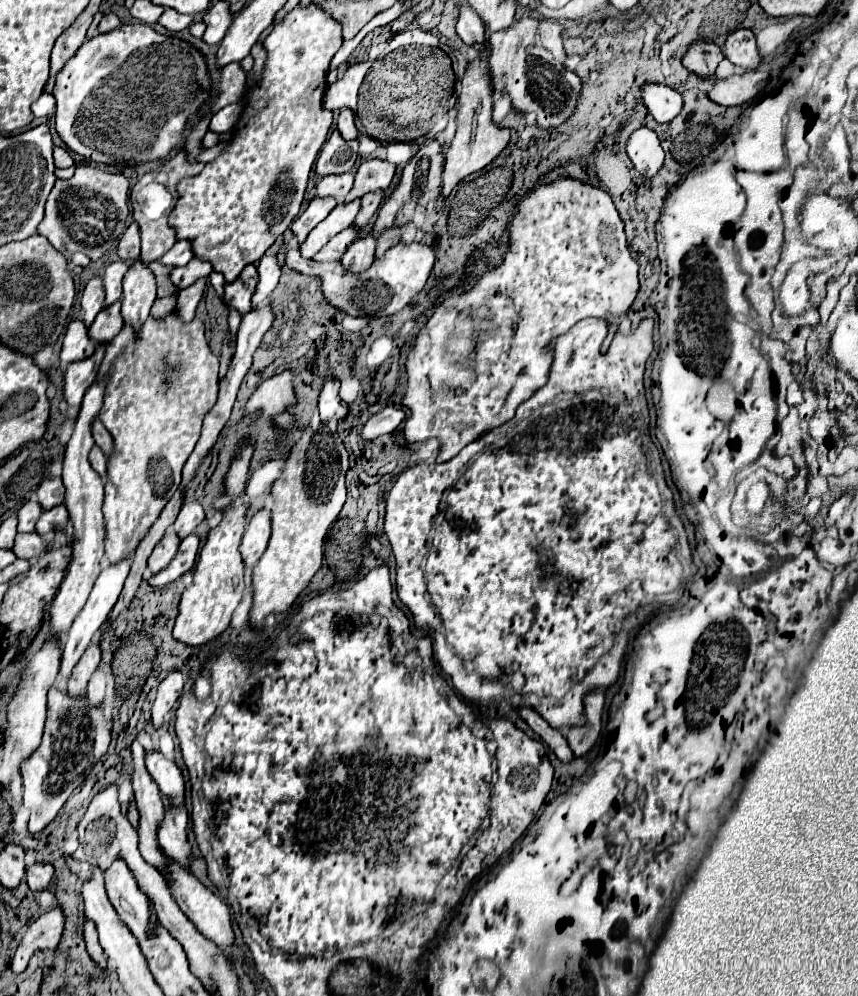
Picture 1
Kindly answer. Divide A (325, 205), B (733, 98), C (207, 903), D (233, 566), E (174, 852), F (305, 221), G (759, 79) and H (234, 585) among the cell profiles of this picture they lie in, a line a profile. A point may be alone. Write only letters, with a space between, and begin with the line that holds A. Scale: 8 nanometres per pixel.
A F
B G
C
D H
E

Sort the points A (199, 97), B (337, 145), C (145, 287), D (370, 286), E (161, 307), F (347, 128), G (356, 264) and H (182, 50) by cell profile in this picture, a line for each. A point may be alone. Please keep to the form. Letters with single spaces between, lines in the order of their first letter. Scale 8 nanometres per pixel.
A H
B
C
D
E
F
G

